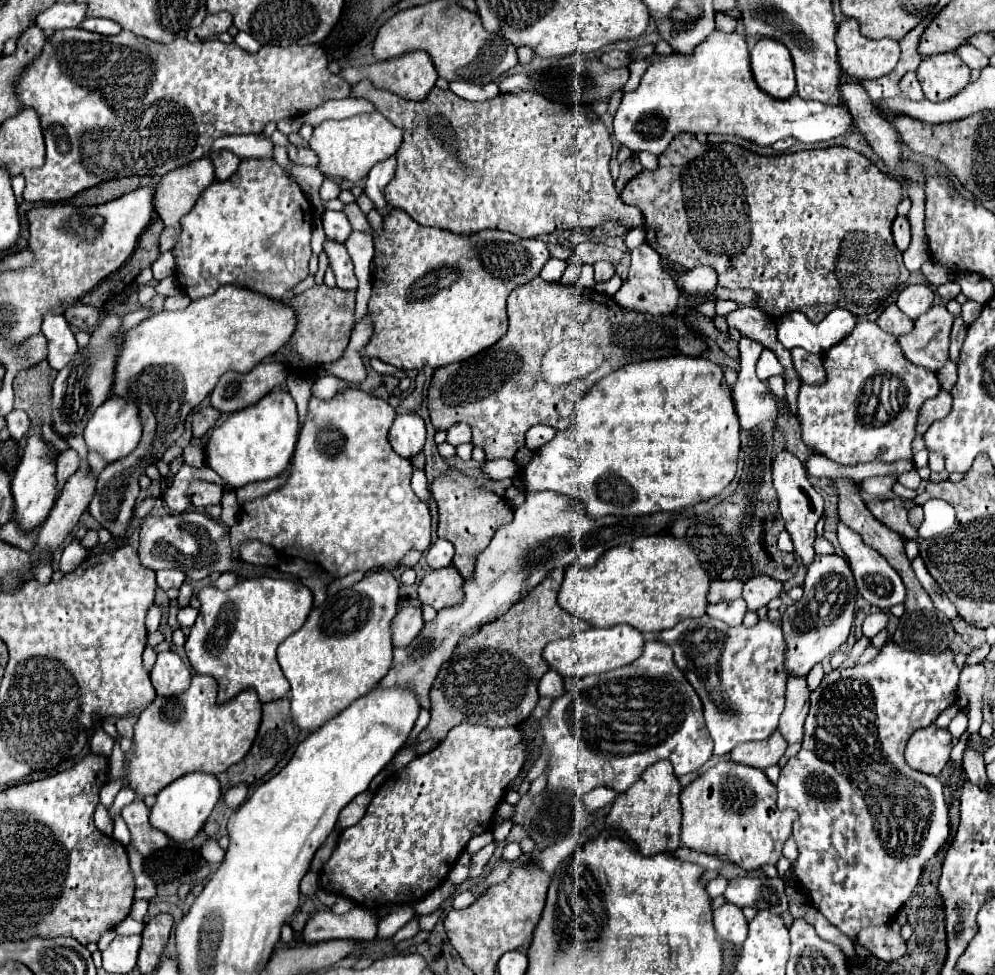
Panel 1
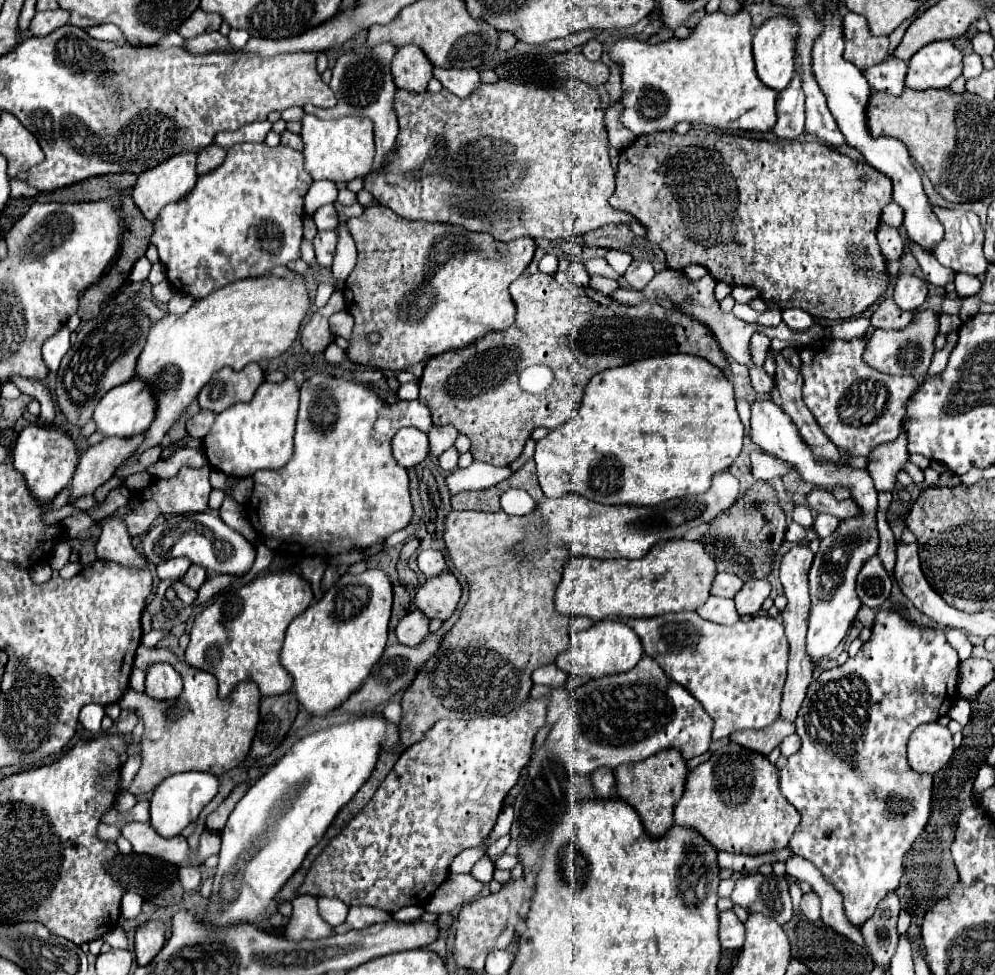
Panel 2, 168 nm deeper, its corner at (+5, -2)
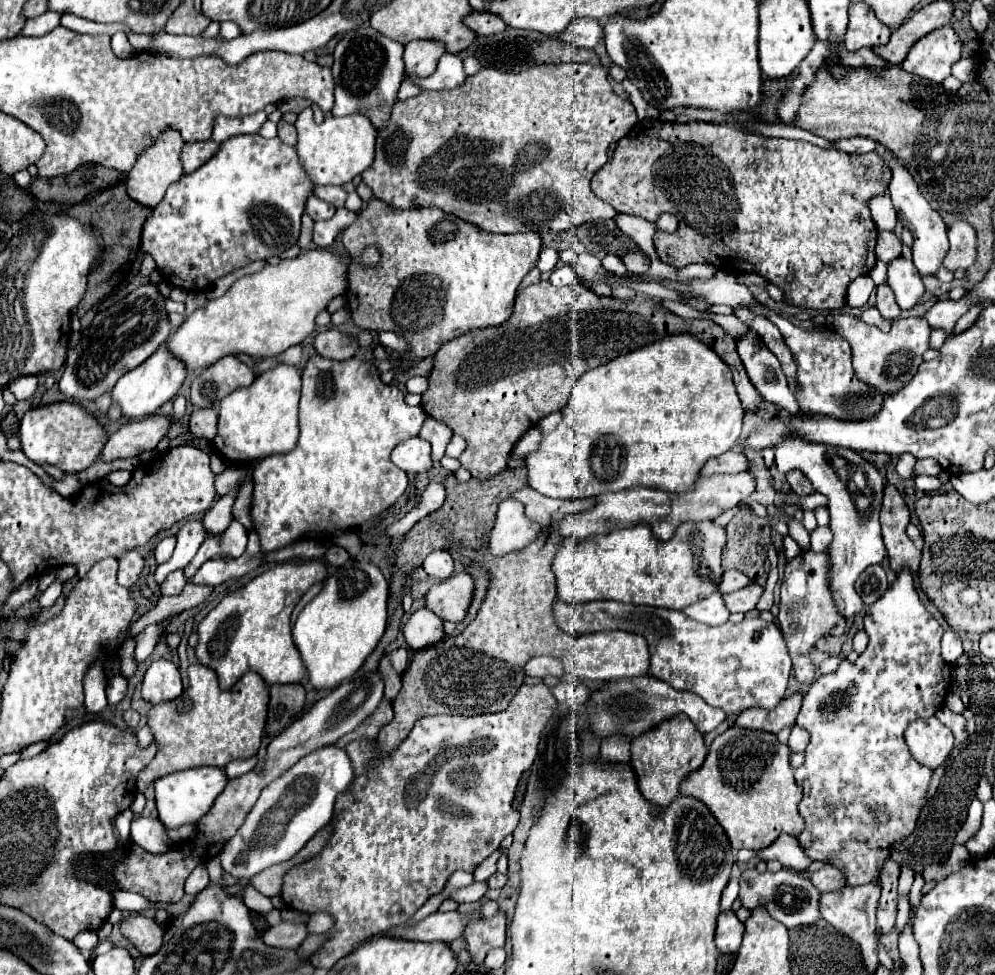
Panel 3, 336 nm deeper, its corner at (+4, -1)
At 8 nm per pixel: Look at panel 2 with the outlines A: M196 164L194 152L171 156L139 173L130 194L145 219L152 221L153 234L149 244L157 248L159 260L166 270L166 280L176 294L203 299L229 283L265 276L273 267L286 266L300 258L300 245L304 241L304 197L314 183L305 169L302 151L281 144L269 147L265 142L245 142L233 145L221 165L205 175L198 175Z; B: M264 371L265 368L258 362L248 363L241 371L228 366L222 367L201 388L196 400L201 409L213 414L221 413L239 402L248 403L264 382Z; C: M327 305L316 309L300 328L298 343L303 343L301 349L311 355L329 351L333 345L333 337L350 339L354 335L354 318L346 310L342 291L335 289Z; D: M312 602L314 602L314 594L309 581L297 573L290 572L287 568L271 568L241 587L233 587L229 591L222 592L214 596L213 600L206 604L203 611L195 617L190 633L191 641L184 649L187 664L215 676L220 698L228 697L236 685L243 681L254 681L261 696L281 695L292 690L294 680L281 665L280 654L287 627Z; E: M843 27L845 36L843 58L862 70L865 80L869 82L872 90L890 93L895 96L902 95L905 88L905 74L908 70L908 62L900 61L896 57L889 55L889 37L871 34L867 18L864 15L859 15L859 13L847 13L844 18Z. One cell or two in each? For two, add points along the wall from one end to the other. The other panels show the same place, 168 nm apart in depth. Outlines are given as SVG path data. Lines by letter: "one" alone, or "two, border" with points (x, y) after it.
A: two, border (198, 175), (192, 189), (185, 196), (168, 203), (152, 222)
B: one
C: two, border (345, 310), (337, 311), (329, 319), (329, 328), (333, 336)
D: one
E: two, border (888, 55), (878, 64), (861, 69)

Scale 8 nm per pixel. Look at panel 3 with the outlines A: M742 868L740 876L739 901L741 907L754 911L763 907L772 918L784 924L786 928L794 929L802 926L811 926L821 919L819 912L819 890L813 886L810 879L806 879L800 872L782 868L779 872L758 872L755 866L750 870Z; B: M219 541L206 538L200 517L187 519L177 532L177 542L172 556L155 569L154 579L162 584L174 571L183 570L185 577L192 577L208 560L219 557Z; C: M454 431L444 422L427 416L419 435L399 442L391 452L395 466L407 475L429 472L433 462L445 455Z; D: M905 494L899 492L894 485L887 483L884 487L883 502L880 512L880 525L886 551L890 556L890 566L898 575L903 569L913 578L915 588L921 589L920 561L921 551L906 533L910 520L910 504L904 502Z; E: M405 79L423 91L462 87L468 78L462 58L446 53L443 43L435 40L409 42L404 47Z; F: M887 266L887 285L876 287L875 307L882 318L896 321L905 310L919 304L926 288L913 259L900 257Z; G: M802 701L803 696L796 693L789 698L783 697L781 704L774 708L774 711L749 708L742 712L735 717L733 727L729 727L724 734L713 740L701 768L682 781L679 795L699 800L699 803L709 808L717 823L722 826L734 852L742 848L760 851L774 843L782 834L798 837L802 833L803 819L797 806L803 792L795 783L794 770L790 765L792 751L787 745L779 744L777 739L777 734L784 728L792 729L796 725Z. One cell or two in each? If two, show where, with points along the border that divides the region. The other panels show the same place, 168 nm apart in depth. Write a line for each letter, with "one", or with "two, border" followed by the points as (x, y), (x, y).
A: one
B: two, border (206, 538), (195, 554), (183, 569)
C: two, border (419, 435), (430, 444), (430, 458), (433, 461)
D: one
E: two, border (445, 53), (437, 60), (435, 69), (430, 75), (424, 78), (405, 75)
F: two, border (886, 285), (893, 291), (895, 302), (903, 311)
G: two, border (734, 725), (748, 730), (760, 730), (776, 735)

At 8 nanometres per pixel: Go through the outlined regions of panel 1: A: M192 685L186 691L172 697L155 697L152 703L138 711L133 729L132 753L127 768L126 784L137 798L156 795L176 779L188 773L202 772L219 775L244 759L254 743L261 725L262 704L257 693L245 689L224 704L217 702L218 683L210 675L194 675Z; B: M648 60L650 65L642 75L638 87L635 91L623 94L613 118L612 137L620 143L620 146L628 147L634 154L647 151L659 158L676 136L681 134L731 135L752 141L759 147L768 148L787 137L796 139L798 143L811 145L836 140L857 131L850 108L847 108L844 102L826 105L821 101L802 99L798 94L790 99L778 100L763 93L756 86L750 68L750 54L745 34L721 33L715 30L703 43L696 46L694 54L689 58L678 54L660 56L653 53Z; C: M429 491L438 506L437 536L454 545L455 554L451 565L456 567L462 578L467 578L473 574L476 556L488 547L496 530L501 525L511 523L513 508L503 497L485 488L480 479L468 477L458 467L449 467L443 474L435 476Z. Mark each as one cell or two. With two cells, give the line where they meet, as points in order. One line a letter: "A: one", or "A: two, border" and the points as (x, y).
A: one
B: one
C: one

